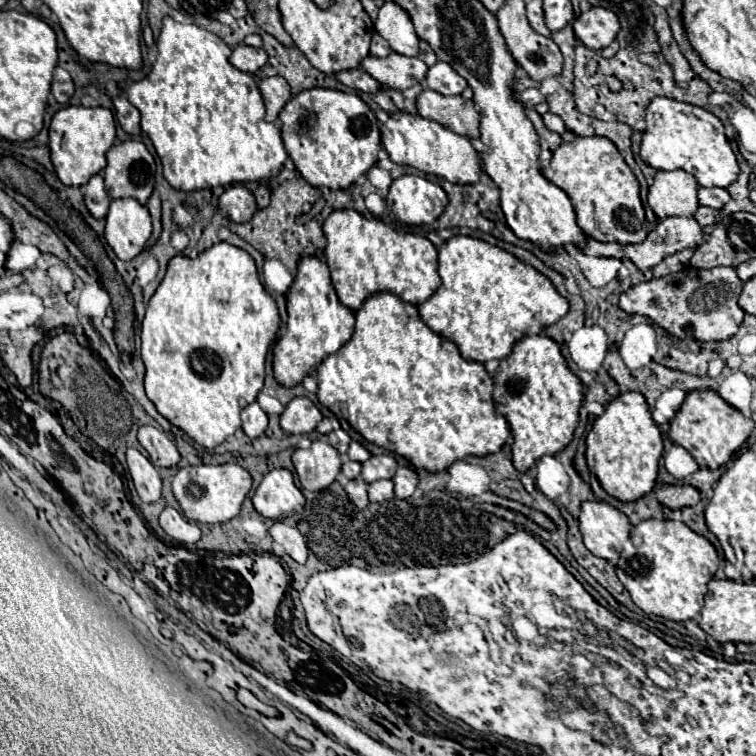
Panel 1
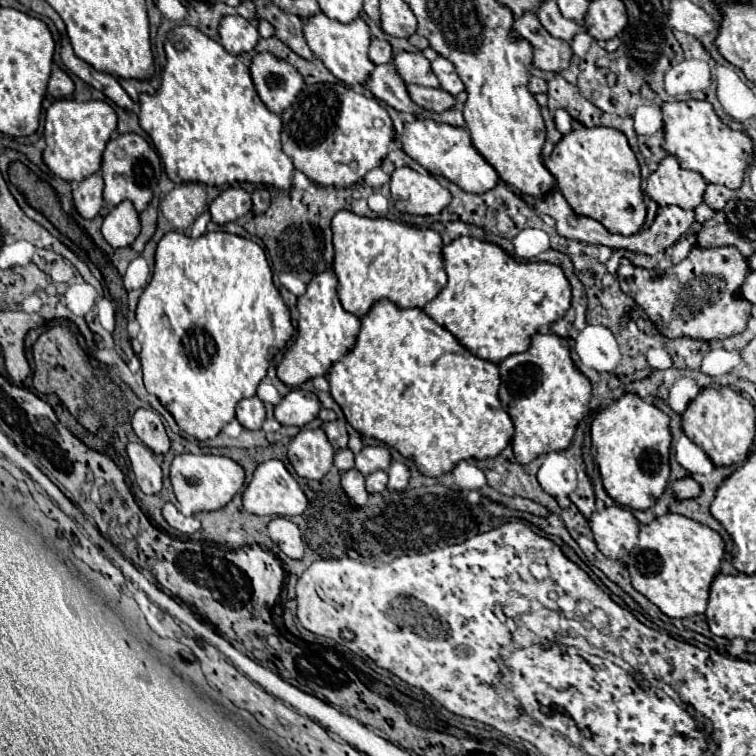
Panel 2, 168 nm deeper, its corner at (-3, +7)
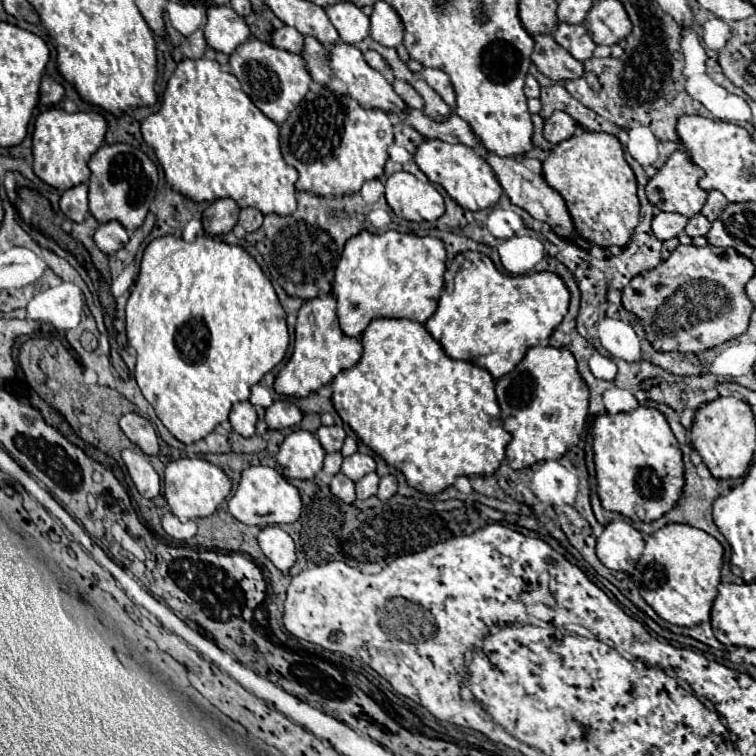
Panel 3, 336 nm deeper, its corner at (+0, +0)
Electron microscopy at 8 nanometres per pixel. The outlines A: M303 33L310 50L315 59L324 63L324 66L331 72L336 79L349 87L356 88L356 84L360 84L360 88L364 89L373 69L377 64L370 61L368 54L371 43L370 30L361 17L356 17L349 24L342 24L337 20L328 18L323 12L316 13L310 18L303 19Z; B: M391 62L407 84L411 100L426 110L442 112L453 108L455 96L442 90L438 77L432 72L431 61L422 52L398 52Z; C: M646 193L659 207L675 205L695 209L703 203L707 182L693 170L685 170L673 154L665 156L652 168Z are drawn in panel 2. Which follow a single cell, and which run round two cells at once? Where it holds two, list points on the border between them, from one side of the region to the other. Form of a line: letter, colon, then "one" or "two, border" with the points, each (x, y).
A: one
B: two, border (407, 85), (409, 83), (418, 83), (420, 85), (439, 87)
C: one

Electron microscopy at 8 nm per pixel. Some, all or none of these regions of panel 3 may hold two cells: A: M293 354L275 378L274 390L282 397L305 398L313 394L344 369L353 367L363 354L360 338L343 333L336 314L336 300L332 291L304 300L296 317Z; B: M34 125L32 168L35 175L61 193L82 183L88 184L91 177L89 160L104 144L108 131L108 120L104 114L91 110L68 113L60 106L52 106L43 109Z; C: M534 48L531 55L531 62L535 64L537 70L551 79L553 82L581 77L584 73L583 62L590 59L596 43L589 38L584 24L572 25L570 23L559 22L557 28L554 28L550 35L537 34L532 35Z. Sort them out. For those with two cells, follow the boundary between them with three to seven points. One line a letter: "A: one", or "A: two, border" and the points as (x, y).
A: one
B: one
C: two, border (551, 34), (552, 38), (559, 45), (581, 61)

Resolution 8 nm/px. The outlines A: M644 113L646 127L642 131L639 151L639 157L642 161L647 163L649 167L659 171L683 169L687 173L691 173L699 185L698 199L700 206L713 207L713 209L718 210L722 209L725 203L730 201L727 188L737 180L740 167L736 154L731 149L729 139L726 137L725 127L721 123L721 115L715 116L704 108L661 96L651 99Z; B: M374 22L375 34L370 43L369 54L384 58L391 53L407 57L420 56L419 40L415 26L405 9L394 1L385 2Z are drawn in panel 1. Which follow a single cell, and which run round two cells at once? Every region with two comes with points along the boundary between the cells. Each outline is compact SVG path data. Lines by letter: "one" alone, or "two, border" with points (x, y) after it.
A: two, border (699, 186), (720, 186), (726, 188)
B: two, border (376, 32), (388, 43), (393, 52)

